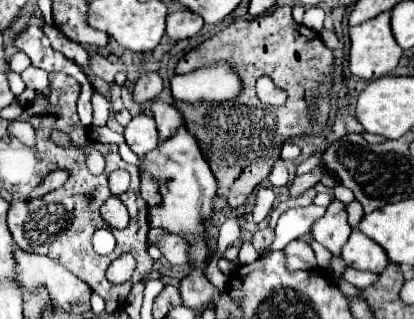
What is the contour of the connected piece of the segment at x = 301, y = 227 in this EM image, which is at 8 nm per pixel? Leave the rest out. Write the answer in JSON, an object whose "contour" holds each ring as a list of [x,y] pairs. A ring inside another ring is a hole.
{"contour":[[[316,204],[312,206],[306,206],[306,208],[290,208],[288,216],[280,216],[278,218],[278,224],[276,224],[276,238],[272,242],[272,246],[269,246],[268,250],[261,253],[261,257],[266,257],[270,252],[274,250],[282,250],[288,242],[292,240],[298,240],[298,238],[306,238],[310,236],[310,228],[312,224],[326,212],[326,208],[320,208]]]}

